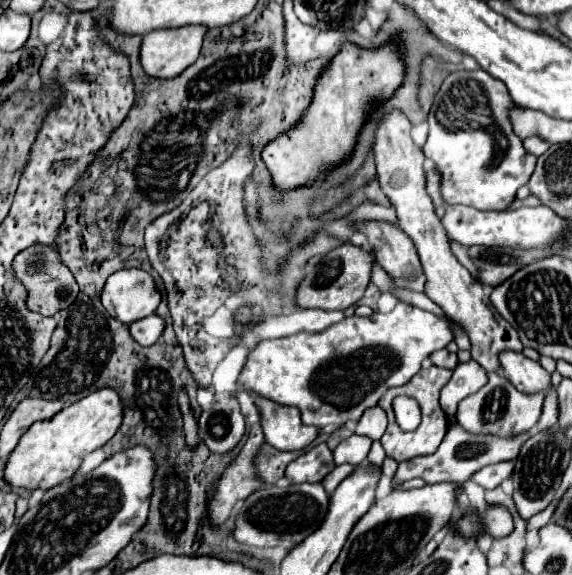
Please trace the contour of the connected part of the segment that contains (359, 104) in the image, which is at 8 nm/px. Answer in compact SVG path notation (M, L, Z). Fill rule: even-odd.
M345 44L343 50L331 60L315 86L313 104L307 110L303 122L285 136L269 142L263 150L263 160L281 188L295 188L313 182L319 172L329 170L333 164L345 160L357 140L357 132L363 124L363 116L371 108L371 102L389 98L403 80L403 62L393 48L363 50L353 44Z

